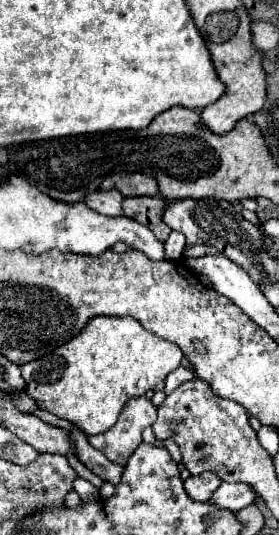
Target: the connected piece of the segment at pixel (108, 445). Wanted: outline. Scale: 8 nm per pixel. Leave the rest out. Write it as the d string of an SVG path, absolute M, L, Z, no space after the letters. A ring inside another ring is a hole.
M146 397L130 399L116 425L100 435L88 437L90 445L104 453L112 463L126 465L128 457L142 443L142 429L156 421L156 407Z

